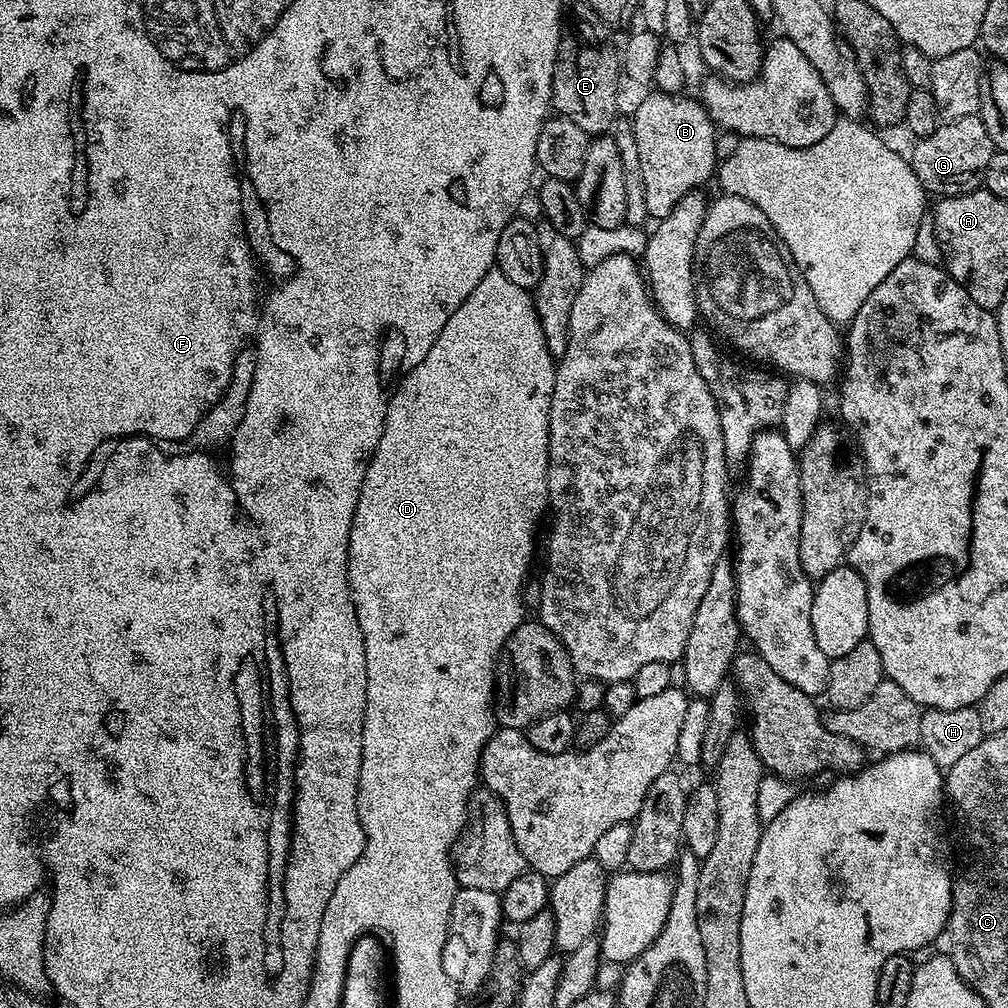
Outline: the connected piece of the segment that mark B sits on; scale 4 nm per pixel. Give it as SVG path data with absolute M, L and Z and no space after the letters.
M649 91L650 94L630 116L634 130L634 142L638 142L638 158L642 162L642 187L646 190L646 210L653 221L666 218L686 198L686 194L703 189L708 179L713 179L718 168L716 156L716 135L718 129L710 114L699 99L691 100L688 94Z

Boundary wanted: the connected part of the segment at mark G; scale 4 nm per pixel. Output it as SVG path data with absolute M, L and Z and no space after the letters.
M979 115L940 122L932 134L917 139L913 144L910 163L914 174L918 174L918 182L922 182L925 193L936 198L961 196L981 187L986 165L994 151L990 134L986 134L986 126Z

